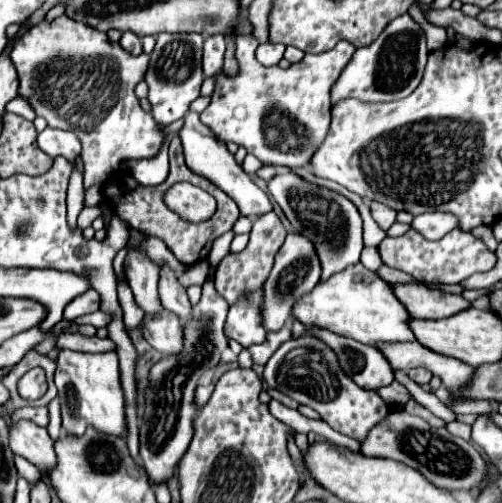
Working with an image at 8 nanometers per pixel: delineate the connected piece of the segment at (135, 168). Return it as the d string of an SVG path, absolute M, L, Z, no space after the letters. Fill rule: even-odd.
M169 134L163 142L163 150L155 154L155 158L141 158L135 162L123 162L123 168L135 176L139 184L155 186L161 184L169 174L168 147L174 136Z

